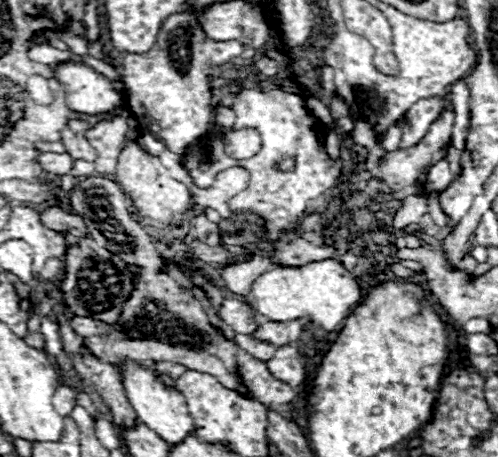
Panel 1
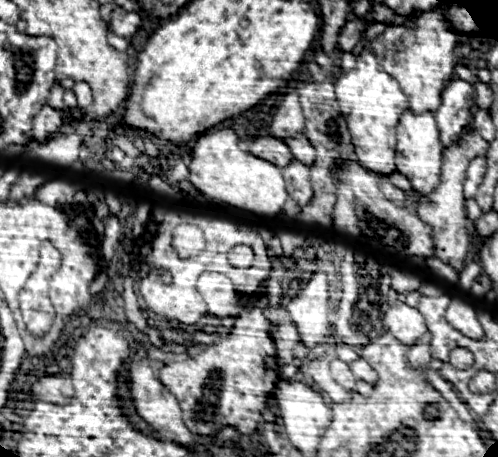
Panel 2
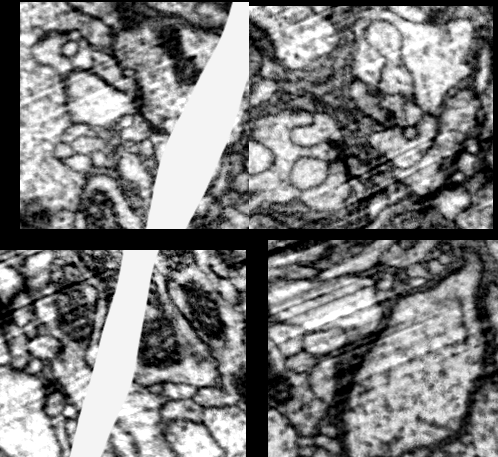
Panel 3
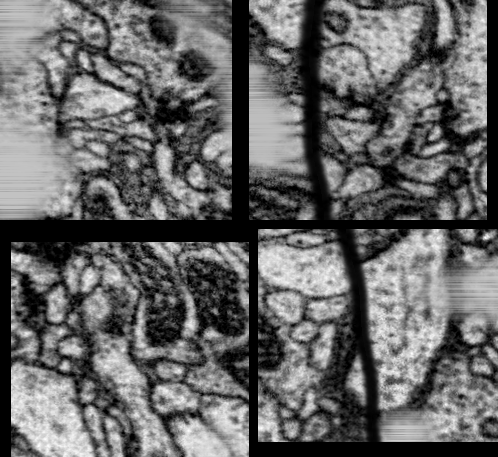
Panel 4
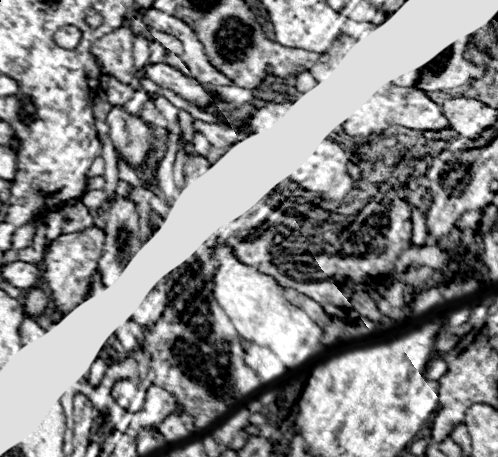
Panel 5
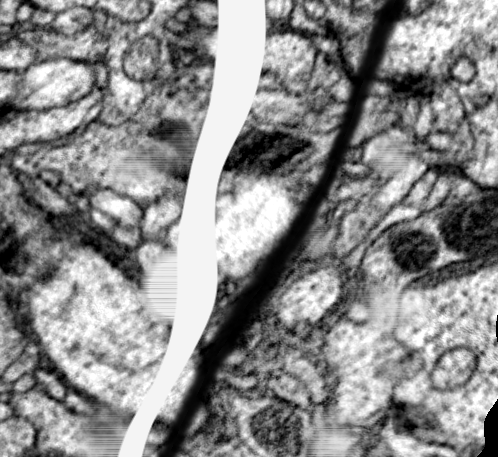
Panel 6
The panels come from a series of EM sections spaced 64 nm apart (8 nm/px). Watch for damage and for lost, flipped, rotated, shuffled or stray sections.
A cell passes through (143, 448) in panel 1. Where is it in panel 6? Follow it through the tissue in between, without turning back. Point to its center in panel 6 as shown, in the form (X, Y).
(13, 55)

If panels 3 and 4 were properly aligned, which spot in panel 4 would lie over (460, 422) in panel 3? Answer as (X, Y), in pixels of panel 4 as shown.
(420, 393)

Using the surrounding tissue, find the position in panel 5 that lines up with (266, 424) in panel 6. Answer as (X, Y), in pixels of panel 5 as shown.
(452, 181)

